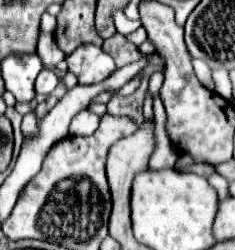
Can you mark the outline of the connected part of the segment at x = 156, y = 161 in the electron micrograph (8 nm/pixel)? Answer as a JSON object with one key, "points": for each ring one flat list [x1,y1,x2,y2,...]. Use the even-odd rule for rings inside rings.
{"points":[[160,98,154,100,154,122,156,122,156,146,150,156,150,166,152,168,162,168,162,166,174,166,176,162,176,148,168,140,166,132,166,112,160,102]]}

